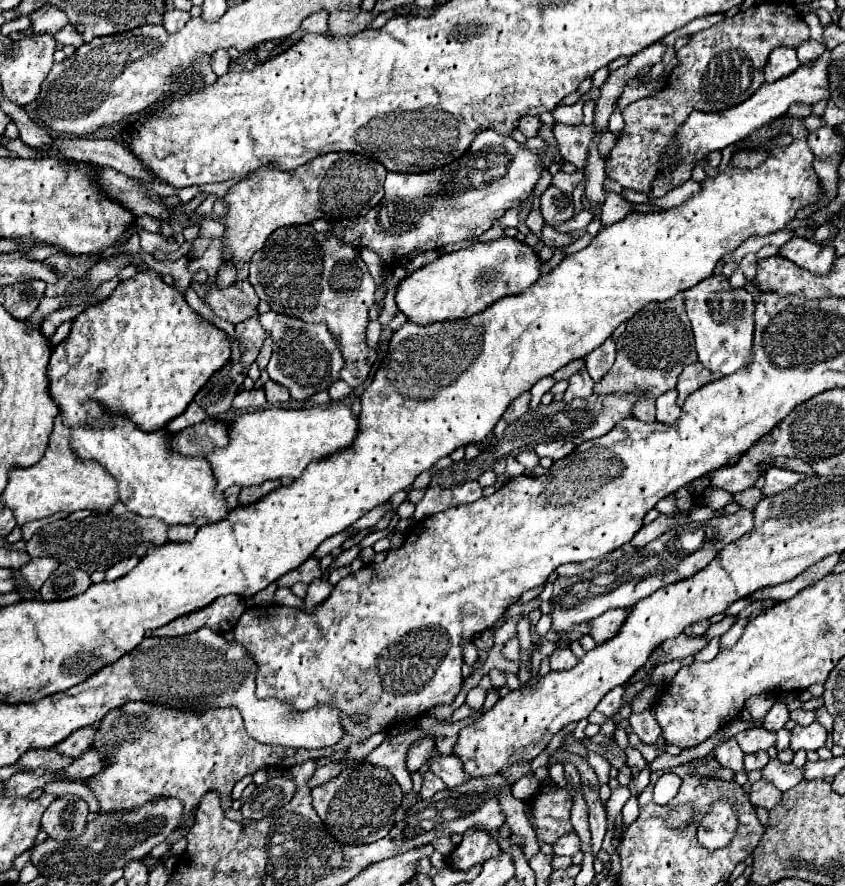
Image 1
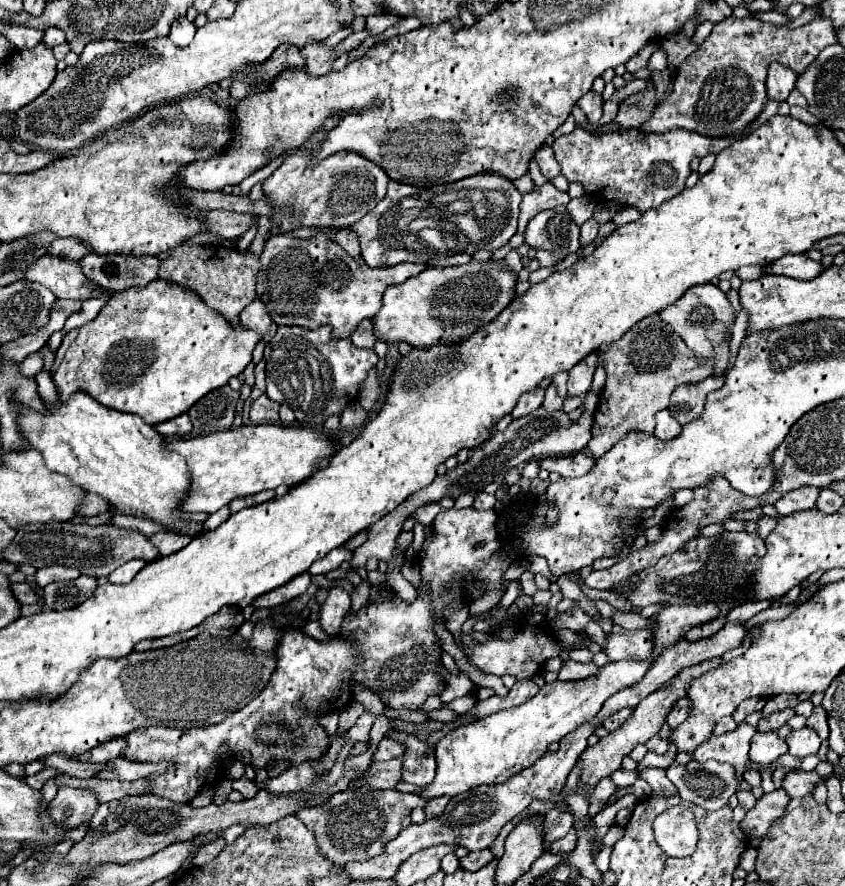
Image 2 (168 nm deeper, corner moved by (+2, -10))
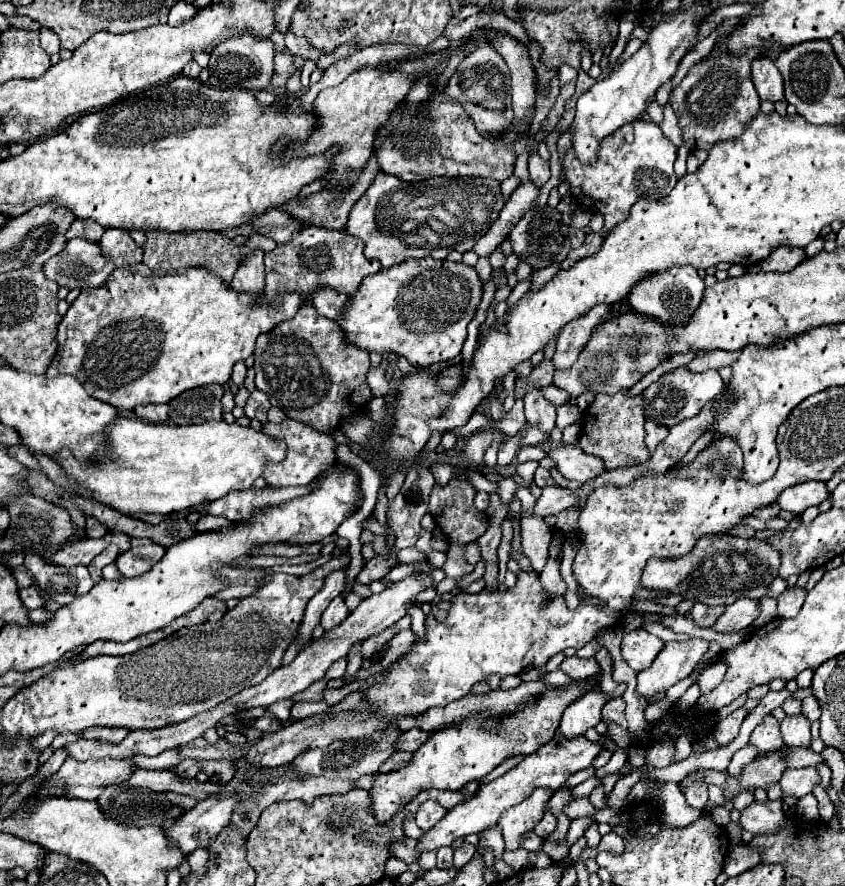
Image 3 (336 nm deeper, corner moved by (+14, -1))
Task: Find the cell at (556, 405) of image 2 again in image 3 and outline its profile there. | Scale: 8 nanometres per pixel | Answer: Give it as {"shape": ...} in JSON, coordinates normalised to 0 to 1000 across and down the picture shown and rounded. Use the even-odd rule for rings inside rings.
{"shape":[[[627,440],[627,445],[620,447],[620,467],[622,474],[639,479],[647,490],[652,490],[657,482],[658,460],[641,447],[639,440]]]}

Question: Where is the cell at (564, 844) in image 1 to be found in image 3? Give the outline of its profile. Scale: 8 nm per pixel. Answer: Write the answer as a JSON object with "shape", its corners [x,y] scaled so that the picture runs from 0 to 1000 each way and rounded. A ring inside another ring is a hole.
{"shape":[[[646,916],[646,919],[644,919],[644,923],[634,930],[632,939],[634,939],[639,946],[644,946],[644,948],[646,948],[646,946],[658,937],[658,930],[660,930],[658,921],[656,921],[656,919],[651,919],[651,916]]]}

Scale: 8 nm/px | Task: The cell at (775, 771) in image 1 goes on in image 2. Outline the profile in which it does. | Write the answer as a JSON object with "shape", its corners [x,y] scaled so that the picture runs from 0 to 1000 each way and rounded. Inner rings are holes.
{"shape":[[[942,870],[942,872],[933,872],[933,875],[930,875],[925,888],[928,888],[928,893],[930,893],[935,900],[949,902],[949,900],[959,897],[970,881],[973,881],[973,879],[970,879],[970,875],[968,875],[966,870],[959,870],[959,872],[954,872],[954,870]]]}

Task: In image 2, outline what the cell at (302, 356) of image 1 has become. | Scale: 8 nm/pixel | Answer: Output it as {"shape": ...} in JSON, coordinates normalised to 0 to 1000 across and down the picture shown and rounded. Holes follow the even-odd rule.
{"shape":[[[331,369],[320,387],[312,394],[315,407],[315,446],[322,453],[341,457],[350,473],[367,477],[369,482],[381,482],[391,468],[405,468],[407,462],[421,453],[426,435],[431,432],[438,416],[445,414],[447,401],[443,394],[421,394],[414,383],[395,383],[391,369],[357,371],[357,369]]]}

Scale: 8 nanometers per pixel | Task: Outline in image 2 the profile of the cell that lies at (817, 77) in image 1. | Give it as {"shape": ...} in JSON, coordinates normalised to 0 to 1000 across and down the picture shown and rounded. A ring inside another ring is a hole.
{"shape":[[[909,112],[902,130],[883,146],[883,150],[857,155],[857,157],[831,155],[826,150],[809,148],[809,146],[793,146],[781,152],[762,150],[755,146],[736,146],[736,148],[724,148],[705,155],[682,143],[675,152],[660,155],[653,168],[665,188],[665,198],[675,207],[684,204],[691,209],[696,220],[710,218],[710,222],[717,227],[746,231],[762,240],[809,216],[812,200],[817,198],[817,182],[821,177],[833,177],[838,173],[850,175],[864,161],[869,161],[871,157],[878,157],[880,152],[885,152],[888,148],[907,139],[914,130],[918,130],[918,125],[921,125],[921,116]]]}

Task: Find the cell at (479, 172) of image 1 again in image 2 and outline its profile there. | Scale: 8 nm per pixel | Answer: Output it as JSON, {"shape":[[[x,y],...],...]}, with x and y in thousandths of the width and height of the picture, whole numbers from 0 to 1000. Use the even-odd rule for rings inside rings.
{"shape":[[[585,195],[559,198],[540,207],[514,209],[514,211],[490,211],[490,209],[462,204],[457,222],[438,240],[433,240],[417,258],[424,263],[428,290],[436,301],[462,301],[478,295],[507,299],[511,292],[533,290],[540,286],[559,288],[568,281],[587,283],[594,277],[599,277],[601,270],[611,263],[615,227],[618,227],[618,218],[611,216],[608,207]]]}

